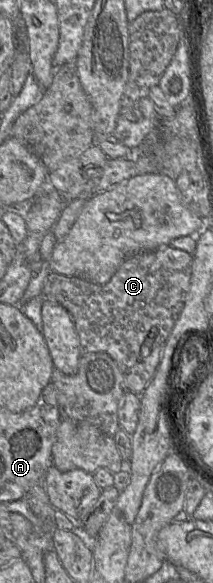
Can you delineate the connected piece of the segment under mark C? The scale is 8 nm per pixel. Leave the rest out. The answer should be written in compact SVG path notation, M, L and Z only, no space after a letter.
M171 245L161 246L126 259L104 285L49 272L42 294L44 299L57 302L71 315L80 341L80 355L107 353L117 364L128 390L141 395L156 372L164 345L183 310L190 287L192 261L192 255L183 250Z

